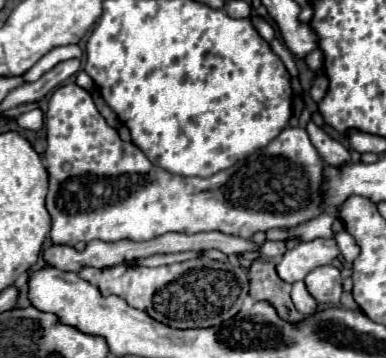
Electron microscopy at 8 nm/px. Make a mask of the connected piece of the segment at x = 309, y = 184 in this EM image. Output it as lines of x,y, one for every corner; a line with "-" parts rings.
74,83
64,85
52,93
46,113
46,131
48,149
42,159
50,179
46,207
52,217
50,239
58,245
76,245
78,241
88,243
92,239
148,241
168,231
220,231
240,239
252,239
256,233
266,233
274,227
292,231
326,211
322,197
326,165
302,127
286,127
264,149
210,177
174,175
162,167
152,165
134,143
124,143
120,139
118,131
112,129
98,113
90,93

